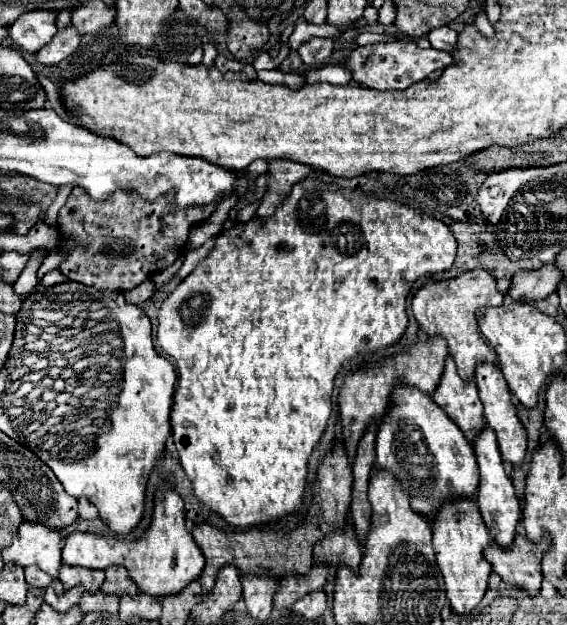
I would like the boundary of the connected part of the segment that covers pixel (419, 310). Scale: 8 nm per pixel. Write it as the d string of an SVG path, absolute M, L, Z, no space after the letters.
M477 267L473 271L465 271L465 273L457 275L453 279L423 285L415 293L415 297L411 301L411 309L413 309L413 315L419 323L419 327L427 335L441 335L447 339L449 353L453 355L453 359L457 363L459 375L463 379L471 381L475 375L475 365L479 361L497 363L497 355L495 355L493 347L489 347L489 341L479 331L475 311L481 307L487 307L487 305L497 307L501 303L503 303L503 293L499 293L495 287L495 275L483 267Z

